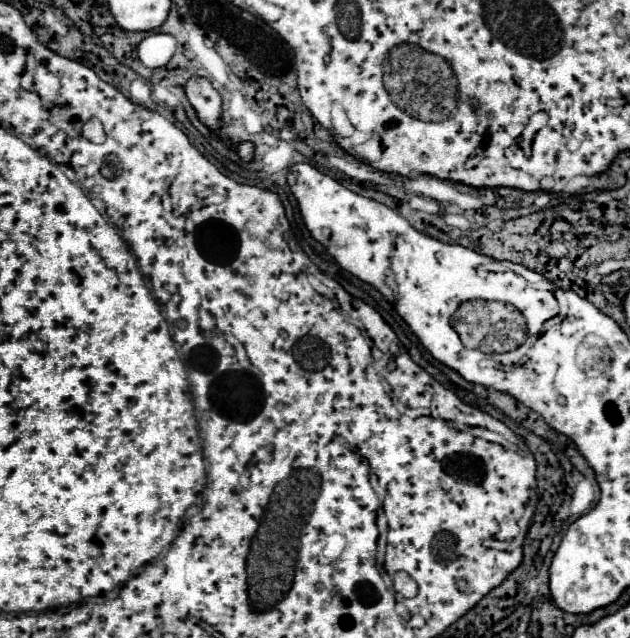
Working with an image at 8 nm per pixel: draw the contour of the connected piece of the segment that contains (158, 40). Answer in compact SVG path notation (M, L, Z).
M154 33L140 41L138 45L138 59L146 67L162 67L168 63L176 51L176 39L168 33Z

